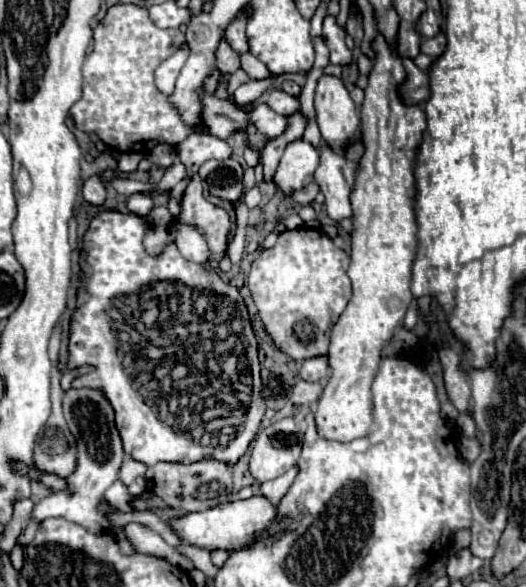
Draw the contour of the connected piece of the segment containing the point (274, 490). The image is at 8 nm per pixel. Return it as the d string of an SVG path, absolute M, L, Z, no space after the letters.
M292 466L288 472L284 472L280 478L274 478L270 482L264 482L260 486L260 494L266 494L268 498L274 498L274 502L280 502L282 496L288 492L288 488L292 486L294 478L298 474L298 466Z

